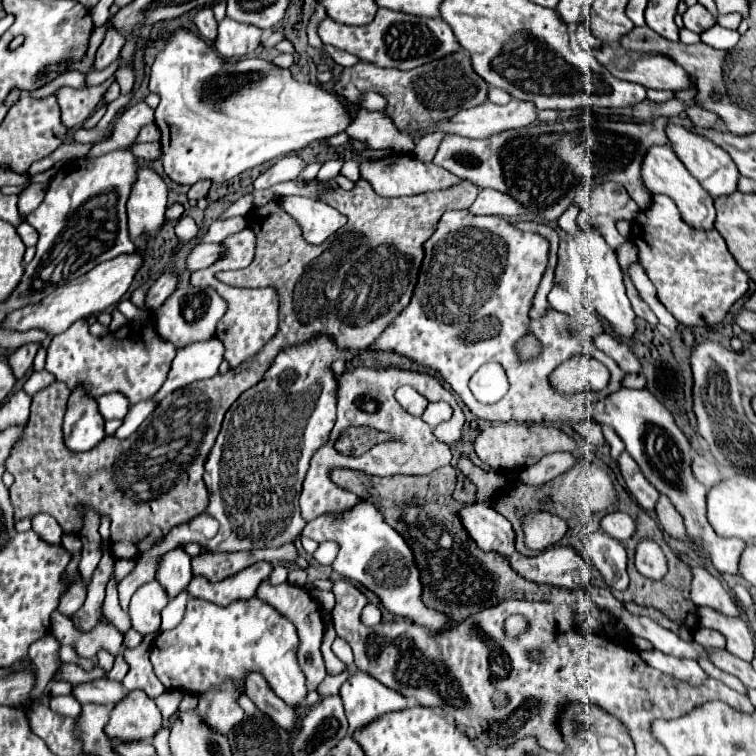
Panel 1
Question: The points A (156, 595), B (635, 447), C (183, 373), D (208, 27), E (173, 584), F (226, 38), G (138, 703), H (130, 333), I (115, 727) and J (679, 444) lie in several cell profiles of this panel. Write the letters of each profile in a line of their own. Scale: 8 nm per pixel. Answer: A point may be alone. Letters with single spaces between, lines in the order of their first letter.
A
B J
C
D
E
F
G I
H

